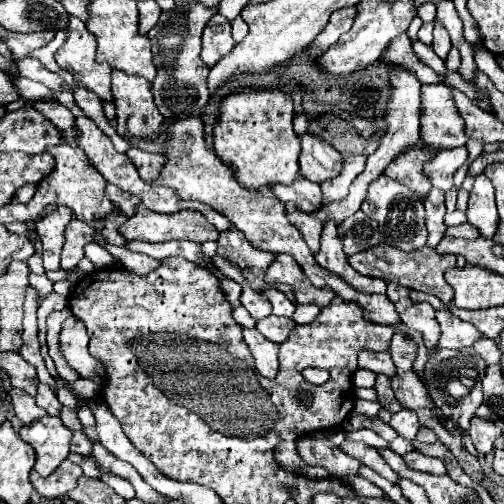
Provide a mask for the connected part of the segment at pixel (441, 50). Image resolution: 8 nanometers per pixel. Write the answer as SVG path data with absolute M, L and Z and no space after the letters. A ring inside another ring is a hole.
M434 24L434 42L432 42L432 50L434 50L442 60L446 60L450 48L452 48L452 40L450 40L448 30L446 30L444 26L440 26L440 24Z

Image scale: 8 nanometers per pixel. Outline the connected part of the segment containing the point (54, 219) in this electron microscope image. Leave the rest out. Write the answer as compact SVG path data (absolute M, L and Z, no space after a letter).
M60 206L56 212L44 216L38 220L36 230L40 232L42 240L42 256L44 256L44 268L46 270L58 270L60 268L60 252L64 244L64 228L72 216L72 210L66 206Z

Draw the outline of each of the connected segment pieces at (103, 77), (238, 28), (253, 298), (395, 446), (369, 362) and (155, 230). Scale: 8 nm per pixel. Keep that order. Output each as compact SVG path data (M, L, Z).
M70 18L68 24L68 38L60 52L56 52L56 62L68 70L76 82L84 84L88 90L92 90L100 100L112 102L112 90L110 90L110 76L112 68L108 64L98 64L94 60L96 52L96 38L86 30L86 26Z
M236 16L236 18L232 20L232 36L234 36L234 40L240 42L246 34L248 34L248 26L246 26L246 22L244 22L240 16Z
M242 282L242 306L256 318L256 320L262 320L264 316L272 314L272 304L268 302L268 298L260 292L260 290L254 290L250 286L250 282Z
M398 436L396 440L392 440L392 442L390 442L390 448L392 448L396 454L406 454L406 452L414 450L412 440L406 440L406 438L402 438L402 436Z
M362 350L362 352L358 354L358 368L372 370L374 374L376 374L376 372L382 372L382 374L386 374L388 378L394 376L394 364L392 364L392 358L390 358L388 352Z
M138 206L138 212L128 218L120 232L124 238L136 238L144 242L168 242L168 240L192 240L192 242L216 242L220 232L196 210L180 210L174 214L152 212Z

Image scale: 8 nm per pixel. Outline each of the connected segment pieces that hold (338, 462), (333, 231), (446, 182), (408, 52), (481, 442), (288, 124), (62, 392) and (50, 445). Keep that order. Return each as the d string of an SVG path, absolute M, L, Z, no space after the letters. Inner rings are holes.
M300 440L296 444L300 456L312 464L312 466L324 466L332 476L348 476L356 474L360 466L364 466L358 458L348 456L338 446L334 446L330 440Z
M334 220L324 222L324 232L322 232L322 240L320 240L320 250L316 254L316 262L322 268L328 268L330 272L336 272L338 276L342 276L350 286L354 286L360 292L376 292L376 294L386 292L384 280L366 278L348 264L348 256L342 246L338 224Z
M460 146L460 148L452 148L452 150L440 150L436 160L432 160L432 164L428 164L428 168L424 168L432 180L432 186L448 192L454 188L452 178L454 174L466 164L468 160L468 148Z
M404 34L404 36L398 36L398 38L390 44L390 48L388 48L388 52L386 52L384 58L386 58L390 64L396 64L396 66L400 66L400 68L412 72L414 76L418 76L420 84L442 82L442 78L440 78L436 72L432 72L426 64L420 62L418 56L414 56L414 50L412 50L412 46L410 46L410 38L408 38L406 34Z
M474 418L470 428L468 428L468 436L474 442L474 448L480 454L490 454L492 452L492 444L494 440L502 434L502 428L498 426L498 422L494 420L484 420L484 418Z
M238 88L220 100L218 118L214 122L214 152L248 190L260 190L270 184L292 184L292 180L296 180L300 172L300 136L292 128L292 116L292 98L274 88Z
M56 378L56 396L58 396L60 404L64 404L64 406L68 406L72 410L78 410L76 408L76 398L70 394L70 390L64 386L64 382L60 378Z
M44 416L22 426L20 438L36 452L34 470L40 476L50 476L68 458L72 430L68 430L58 416Z

